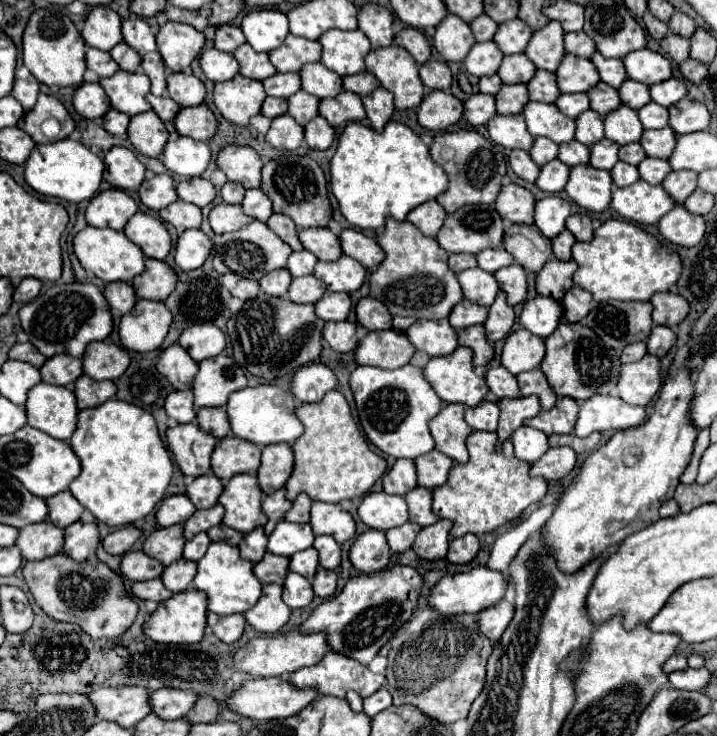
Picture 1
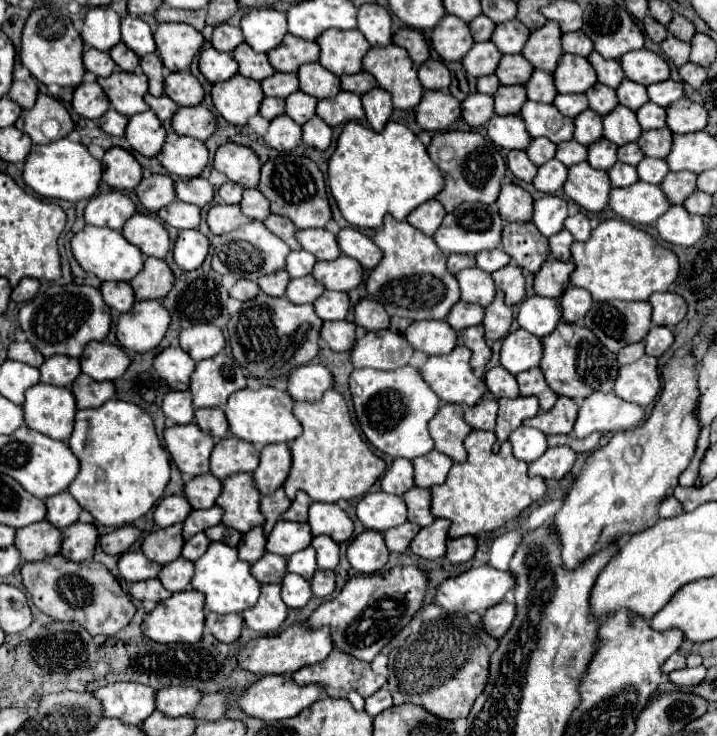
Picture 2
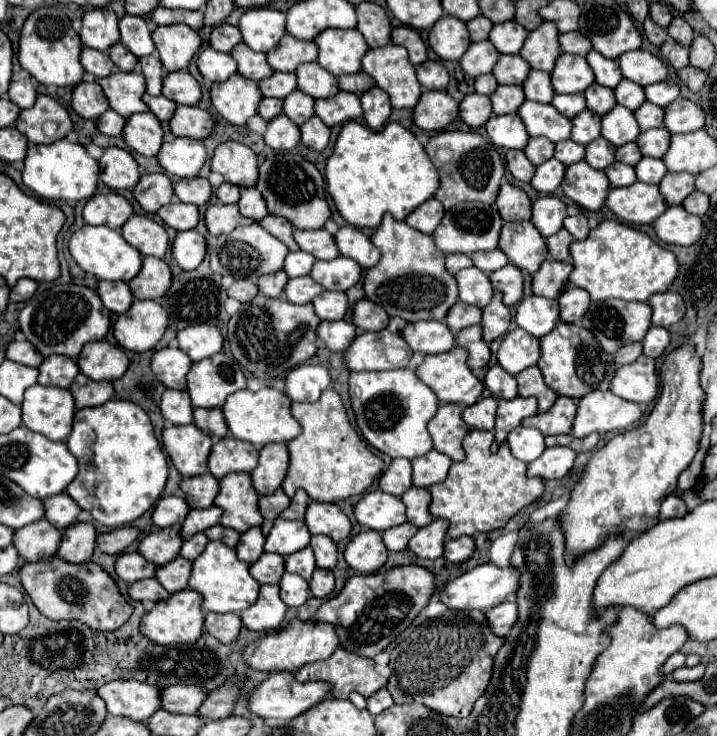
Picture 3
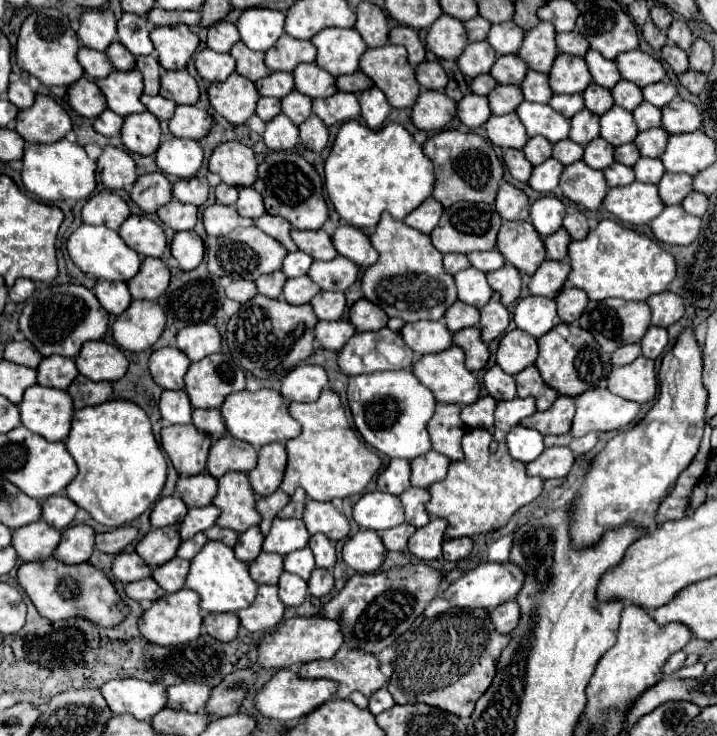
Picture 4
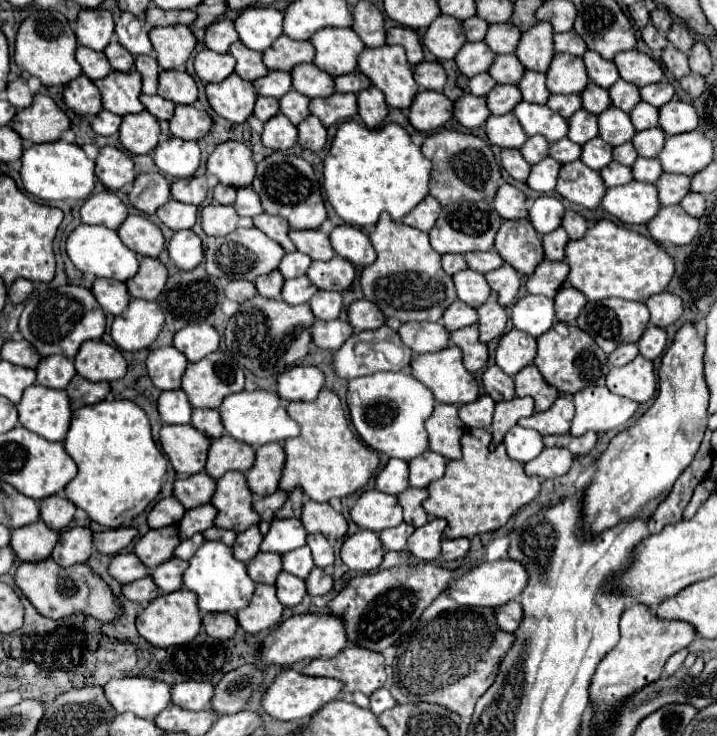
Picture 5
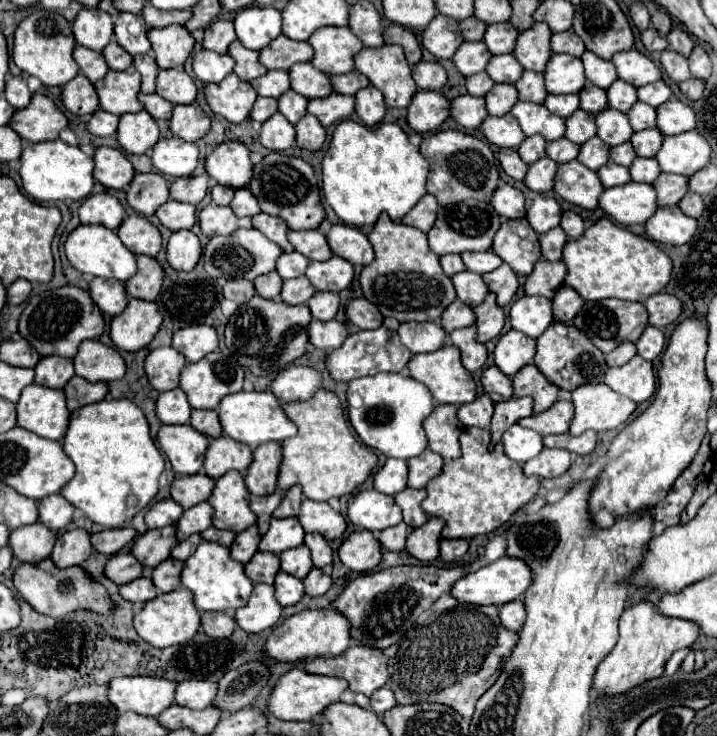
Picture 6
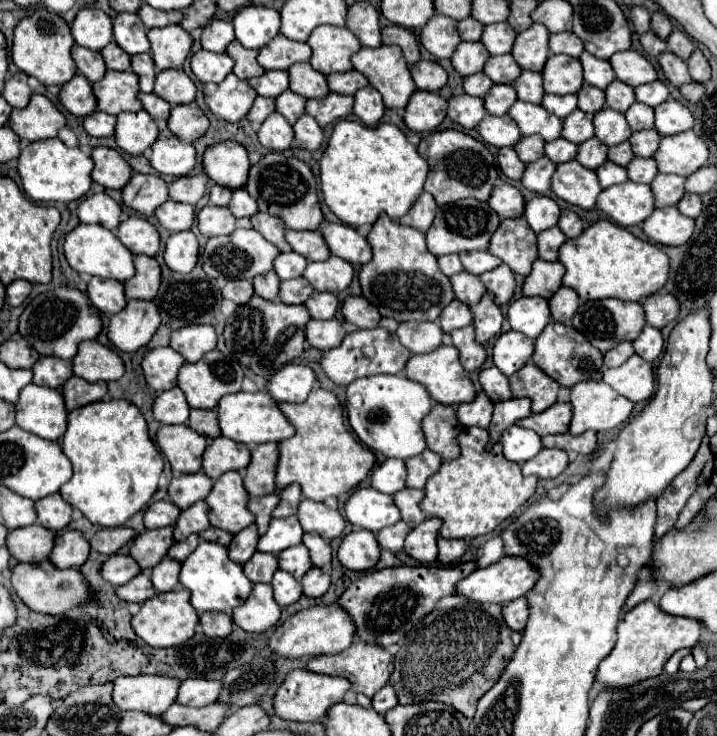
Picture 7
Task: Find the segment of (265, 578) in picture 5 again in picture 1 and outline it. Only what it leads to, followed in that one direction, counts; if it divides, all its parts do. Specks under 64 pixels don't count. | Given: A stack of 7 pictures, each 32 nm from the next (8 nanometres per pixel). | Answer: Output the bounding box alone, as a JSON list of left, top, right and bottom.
[254,552,290,584]

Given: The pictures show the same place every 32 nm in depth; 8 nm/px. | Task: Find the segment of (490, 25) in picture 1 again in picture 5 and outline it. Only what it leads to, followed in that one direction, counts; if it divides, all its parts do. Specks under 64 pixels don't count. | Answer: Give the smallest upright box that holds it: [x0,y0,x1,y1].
[462,16,490,42]

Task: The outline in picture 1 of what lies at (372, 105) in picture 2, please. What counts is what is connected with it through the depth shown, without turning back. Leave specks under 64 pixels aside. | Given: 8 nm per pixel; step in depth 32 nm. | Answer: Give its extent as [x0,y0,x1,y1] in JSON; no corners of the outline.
[362,88,394,132]

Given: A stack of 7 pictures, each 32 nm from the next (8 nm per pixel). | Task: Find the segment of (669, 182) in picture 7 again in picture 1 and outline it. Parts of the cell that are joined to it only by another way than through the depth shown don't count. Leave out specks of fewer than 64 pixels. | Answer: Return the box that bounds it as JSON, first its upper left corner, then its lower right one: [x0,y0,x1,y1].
[662,170,698,204]

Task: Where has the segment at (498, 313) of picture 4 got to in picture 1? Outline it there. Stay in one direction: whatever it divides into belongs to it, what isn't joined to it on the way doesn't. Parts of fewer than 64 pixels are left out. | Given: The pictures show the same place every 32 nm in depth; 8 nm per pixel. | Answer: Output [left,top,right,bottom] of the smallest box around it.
[486,292,516,342]

